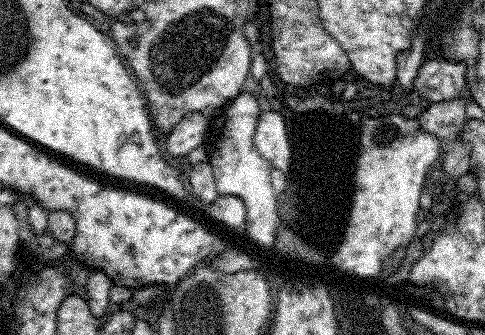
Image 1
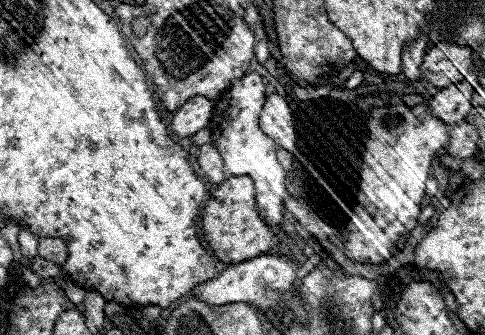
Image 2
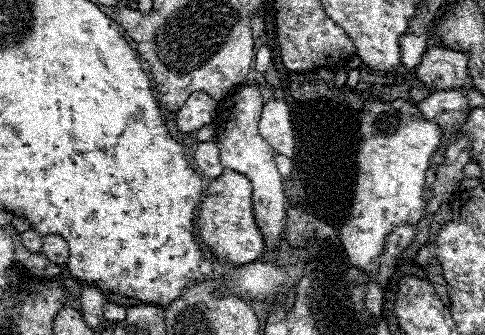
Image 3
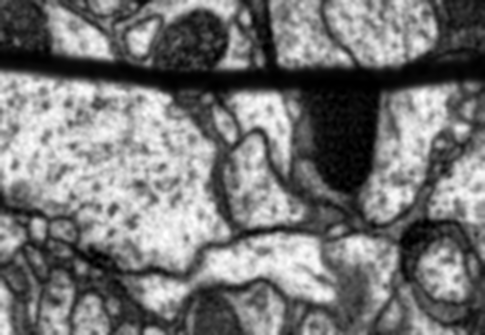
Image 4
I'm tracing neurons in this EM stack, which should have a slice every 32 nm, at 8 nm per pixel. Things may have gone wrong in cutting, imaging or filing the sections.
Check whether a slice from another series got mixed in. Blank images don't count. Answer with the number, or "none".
none

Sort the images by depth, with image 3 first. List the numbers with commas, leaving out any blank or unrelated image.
3, 1, 2, 4

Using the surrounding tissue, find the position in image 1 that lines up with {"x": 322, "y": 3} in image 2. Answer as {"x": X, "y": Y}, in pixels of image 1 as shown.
{"x": 318, "y": 15}

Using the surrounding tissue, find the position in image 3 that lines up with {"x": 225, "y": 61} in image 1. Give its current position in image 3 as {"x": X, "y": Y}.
{"x": 229, "y": 47}

